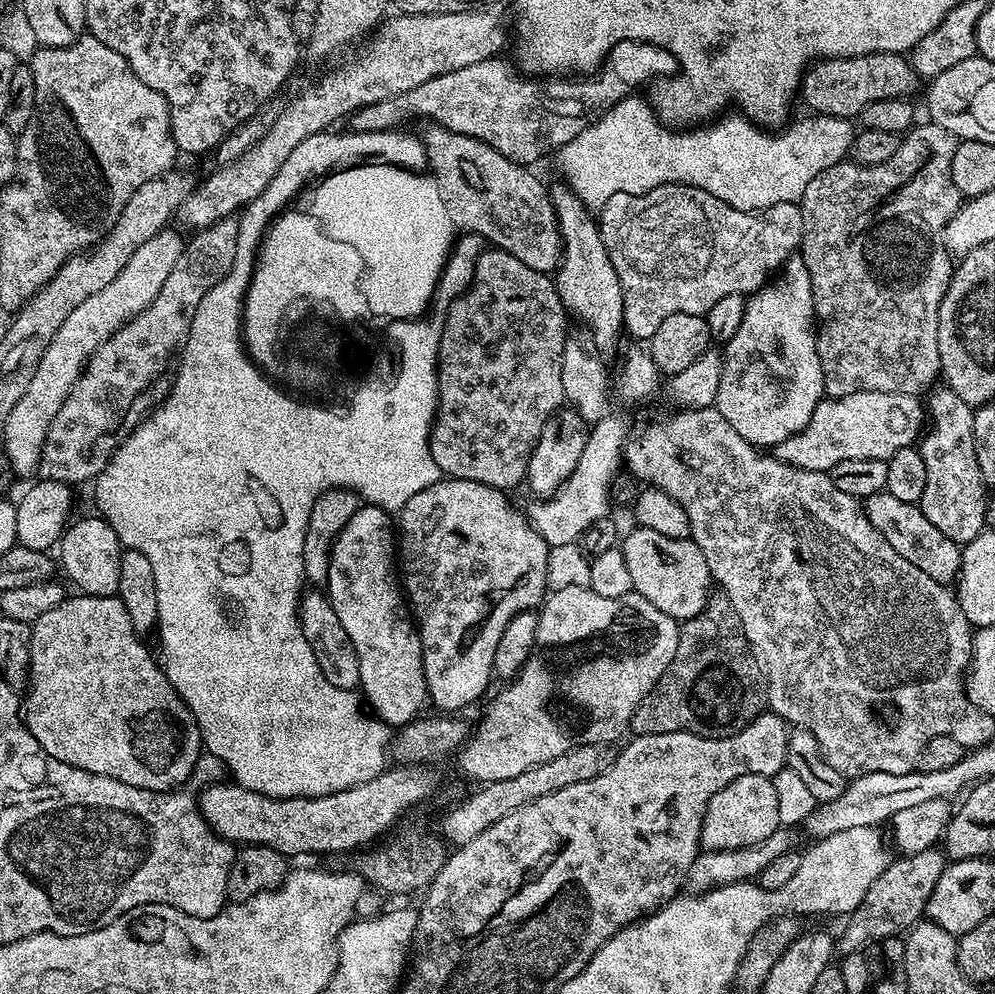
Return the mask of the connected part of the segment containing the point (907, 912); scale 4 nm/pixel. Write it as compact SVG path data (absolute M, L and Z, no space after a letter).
M936 846L919 851L918 854L893 859L874 880L855 911L849 913L844 930L836 938L837 953L842 956L856 953L868 943L895 939L914 928L925 915L930 894L947 863L945 853Z

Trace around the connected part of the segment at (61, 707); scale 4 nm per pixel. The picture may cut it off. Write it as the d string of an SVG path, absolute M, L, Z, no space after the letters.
M69 595L54 610L46 610L32 625L28 697L22 700L22 719L30 734L58 762L109 776L126 782L126 786L167 792L187 785L202 754L200 727L194 714L166 678L154 652L152 657L145 641L132 629L120 597L75 595Z

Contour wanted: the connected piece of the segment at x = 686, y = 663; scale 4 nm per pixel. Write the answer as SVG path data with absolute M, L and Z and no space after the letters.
M712 594L708 597L708 605L694 618L680 624L678 650L666 666L662 678L638 702L632 715L630 732L632 736L646 734L674 734L675 732L689 732L706 738L722 738L733 736L751 722L755 716L765 711L768 703L768 685L764 678L764 669L752 650L751 644L744 637L742 622L730 606L730 602L722 594Z

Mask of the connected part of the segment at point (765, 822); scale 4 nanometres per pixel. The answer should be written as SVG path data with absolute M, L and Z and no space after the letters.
M746 774L742 778L734 778L706 806L706 814L702 818L702 830L700 831L700 847L710 852L722 850L738 850L744 846L754 846L756 842L762 842L764 838L770 838L776 828L781 827L778 812L778 794L775 792L773 781L767 776L758 774Z

